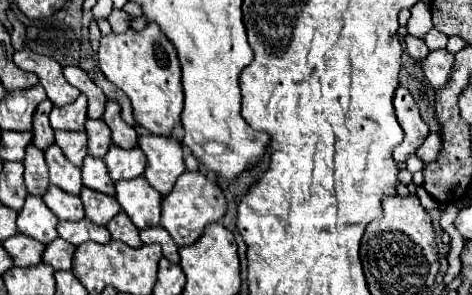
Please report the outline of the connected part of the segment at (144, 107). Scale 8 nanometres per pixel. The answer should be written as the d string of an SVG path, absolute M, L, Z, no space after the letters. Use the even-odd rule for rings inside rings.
M156 23L146 25L142 31L128 27L124 33L104 35L98 49L100 71L118 89L122 89L134 107L134 119L156 135L170 135L174 123L180 121L184 107L184 91L180 87L180 63L172 41L166 39L164 31Z

